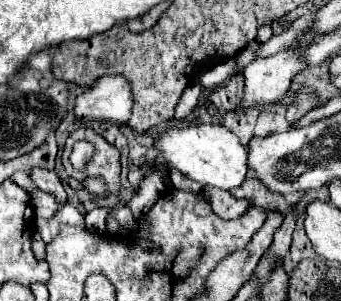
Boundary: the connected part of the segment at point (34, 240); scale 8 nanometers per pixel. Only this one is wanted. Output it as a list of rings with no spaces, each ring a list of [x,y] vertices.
[[[33,232],[31,236],[31,250],[35,254],[35,260],[45,260],[45,242],[41,240],[39,232]]]

